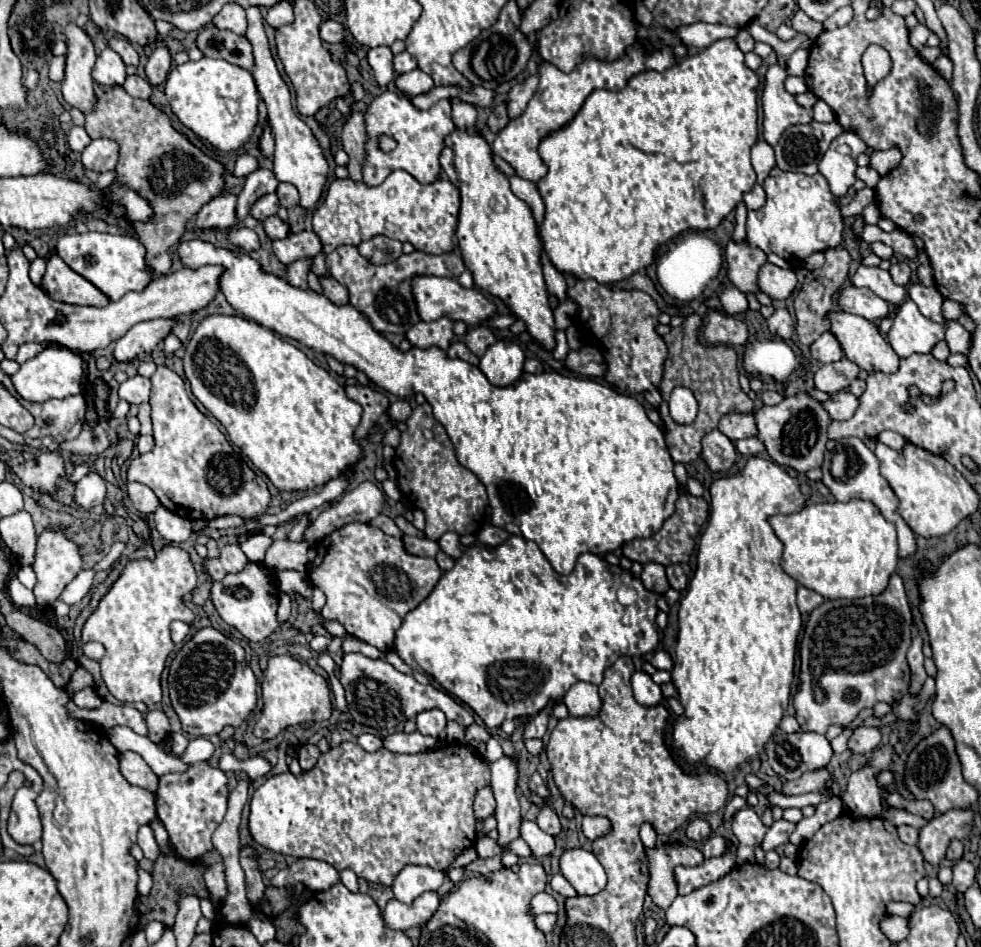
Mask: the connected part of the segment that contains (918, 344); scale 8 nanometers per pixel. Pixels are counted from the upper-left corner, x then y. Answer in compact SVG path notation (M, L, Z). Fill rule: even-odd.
M906 300L896 312L894 324L888 332L888 342L900 358L908 358L914 352L928 354L942 338L944 326L922 316L912 300Z

